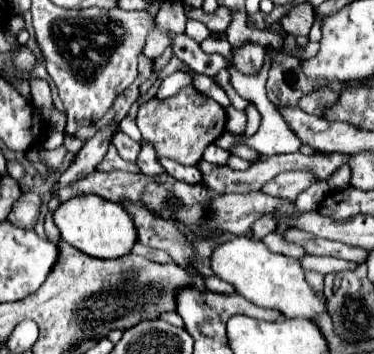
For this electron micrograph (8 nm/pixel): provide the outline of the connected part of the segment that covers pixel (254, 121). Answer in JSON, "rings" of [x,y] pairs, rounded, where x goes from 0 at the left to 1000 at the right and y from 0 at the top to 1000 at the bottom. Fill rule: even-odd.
{"rings":[[[666,291],[666,297],[660,297],[660,308],[655,308],[655,325],[660,325],[660,336],[666,336],[666,359],[660,359],[655,381],[660,381],[660,387],[671,387],[671,381],[676,381],[676,376],[693,364],[698,325],[693,325],[693,314],[682,308],[682,297],[676,297],[676,291]]]}

